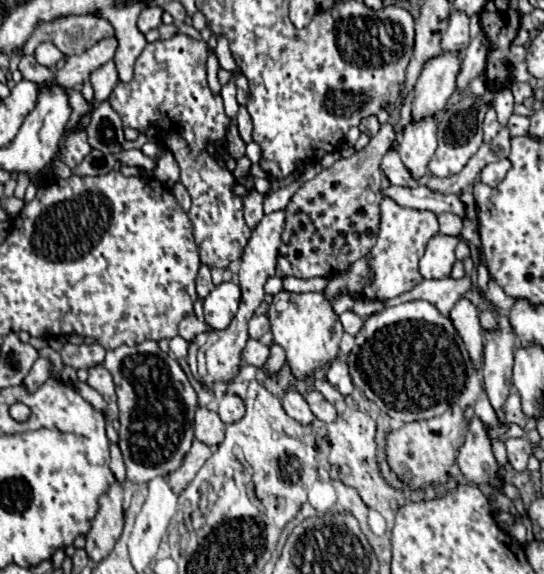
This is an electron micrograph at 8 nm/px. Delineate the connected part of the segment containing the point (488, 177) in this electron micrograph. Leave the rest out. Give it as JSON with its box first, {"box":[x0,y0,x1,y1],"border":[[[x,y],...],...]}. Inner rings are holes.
{"box":[480,160,510,186],"border":[[[500,160],[500,162],[494,162],[494,164],[486,164],[480,172],[480,180],[488,186],[496,186],[500,184],[500,180],[504,180],[506,172],[510,168],[510,162],[508,160]]]}

